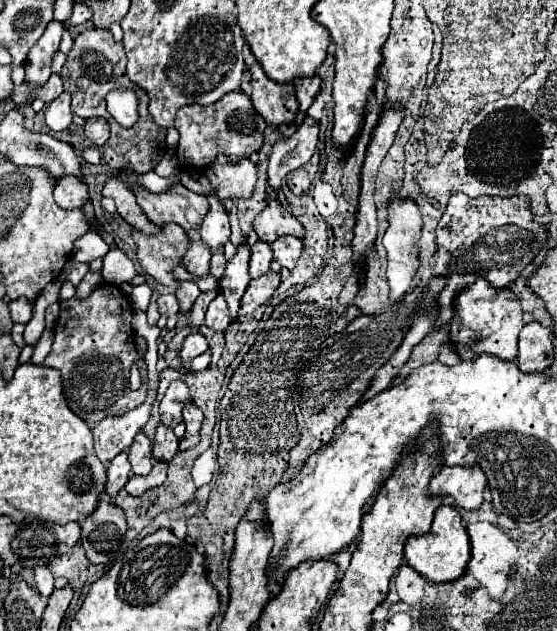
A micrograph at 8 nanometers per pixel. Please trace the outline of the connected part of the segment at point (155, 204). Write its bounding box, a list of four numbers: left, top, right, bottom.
[131,185,209,231]

